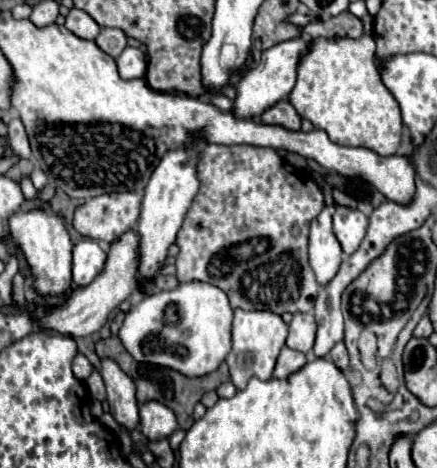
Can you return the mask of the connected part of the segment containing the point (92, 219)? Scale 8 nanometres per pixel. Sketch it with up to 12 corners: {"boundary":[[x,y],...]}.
{"boundary":[[135,191],[99,195],[75,211],[73,227],[111,243],[135,227]]}

